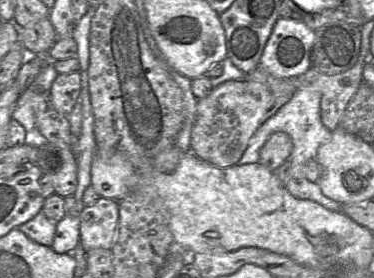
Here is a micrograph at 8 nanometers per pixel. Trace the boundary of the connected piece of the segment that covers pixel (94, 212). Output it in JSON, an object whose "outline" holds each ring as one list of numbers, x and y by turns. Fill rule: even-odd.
{"outline":[[101,197,80,213,80,242,88,253,97,248,112,250,119,234,119,201]]}

